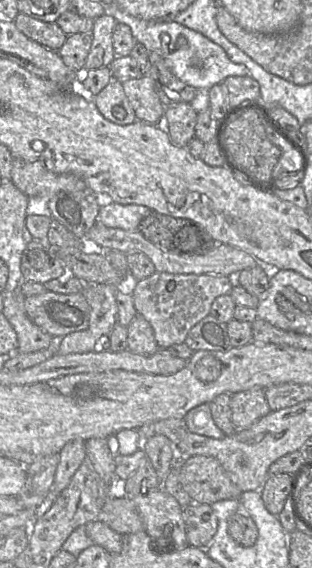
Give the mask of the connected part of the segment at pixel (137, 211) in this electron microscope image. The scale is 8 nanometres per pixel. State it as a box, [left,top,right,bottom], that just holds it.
[97,203,152,231]

